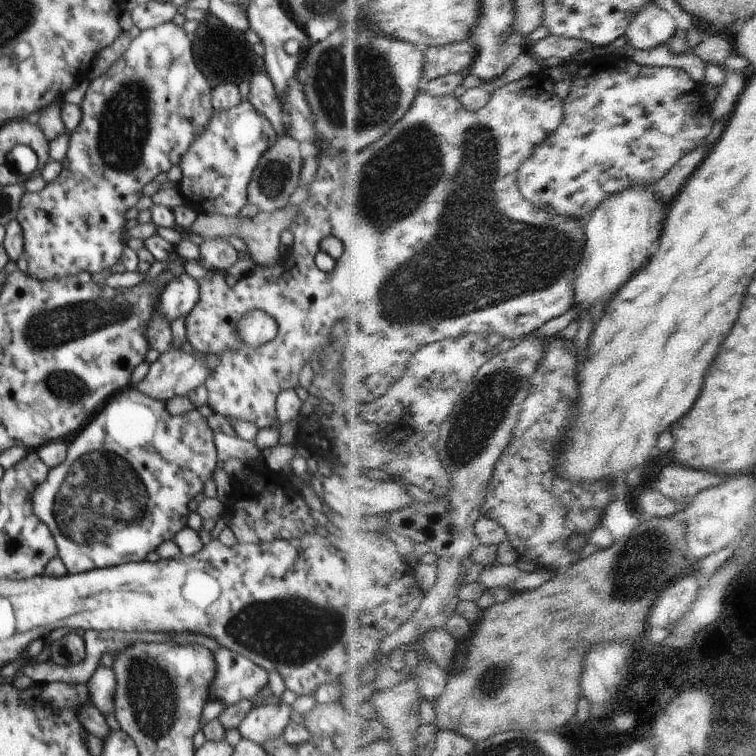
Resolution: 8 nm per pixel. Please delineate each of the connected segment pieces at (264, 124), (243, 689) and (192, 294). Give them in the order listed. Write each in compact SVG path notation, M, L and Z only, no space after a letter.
M247 100L227 110L214 110L209 124L197 135L178 164L182 179L178 191L185 204L198 214L236 217L248 203L247 187L254 168L280 135L272 124Z
M222 647L213 652L216 672L209 689L210 697L219 699L225 708L241 699L256 702L256 694L268 683L268 672L252 660Z
M183 273L166 284L159 298L159 310L171 324L178 317L187 317L198 300L199 282Z

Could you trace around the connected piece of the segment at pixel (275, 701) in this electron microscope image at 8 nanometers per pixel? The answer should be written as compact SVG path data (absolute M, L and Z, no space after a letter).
M271 698L263 703L255 703L240 722L238 732L243 738L260 746L270 739L281 737L285 727L291 722L291 706L281 698Z

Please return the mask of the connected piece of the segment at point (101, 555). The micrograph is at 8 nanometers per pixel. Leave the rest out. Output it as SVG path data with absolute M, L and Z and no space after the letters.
M131 385L124 388L122 392L114 394L106 402L106 406L92 418L92 422L88 422L78 432L78 436L72 440L72 444L68 444L66 459L59 466L49 470L44 482L36 485L36 489L31 494L31 508L39 522L48 528L54 538L57 545L57 556L62 560L67 573L84 573L102 567L114 567L122 563L145 561L148 553L155 551L166 540L172 541L180 530L187 527L186 519L190 514L188 502L203 492L205 483L212 478L216 470L216 462L217 451L213 442L213 432L207 424L207 418L204 418L198 409L190 410L180 416L172 416L167 410L166 402L148 397Z

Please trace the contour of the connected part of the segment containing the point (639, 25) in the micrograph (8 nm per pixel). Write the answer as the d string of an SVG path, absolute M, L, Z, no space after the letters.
M653 1L636 16L625 37L629 45L646 51L670 43L676 32L676 18Z

